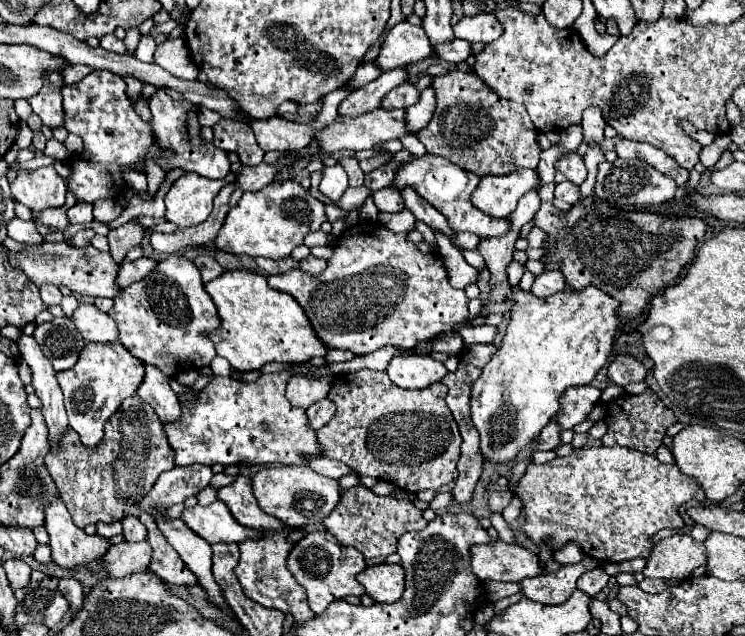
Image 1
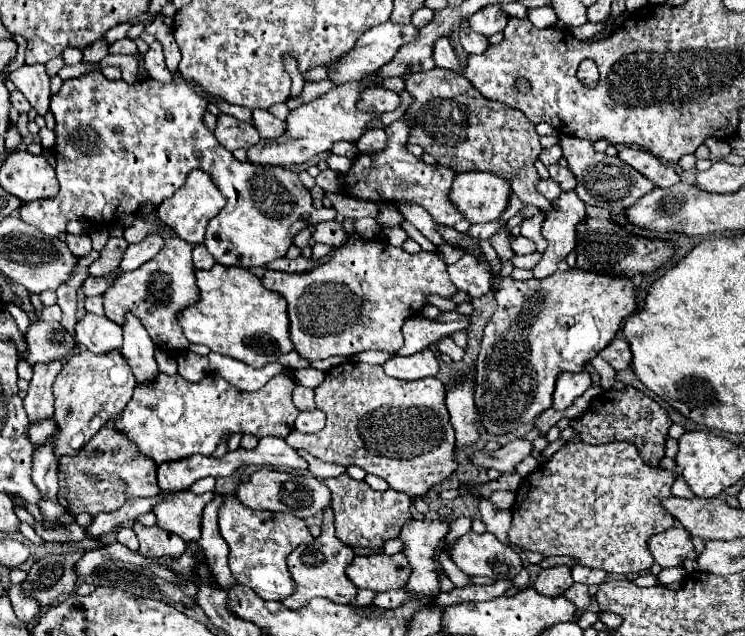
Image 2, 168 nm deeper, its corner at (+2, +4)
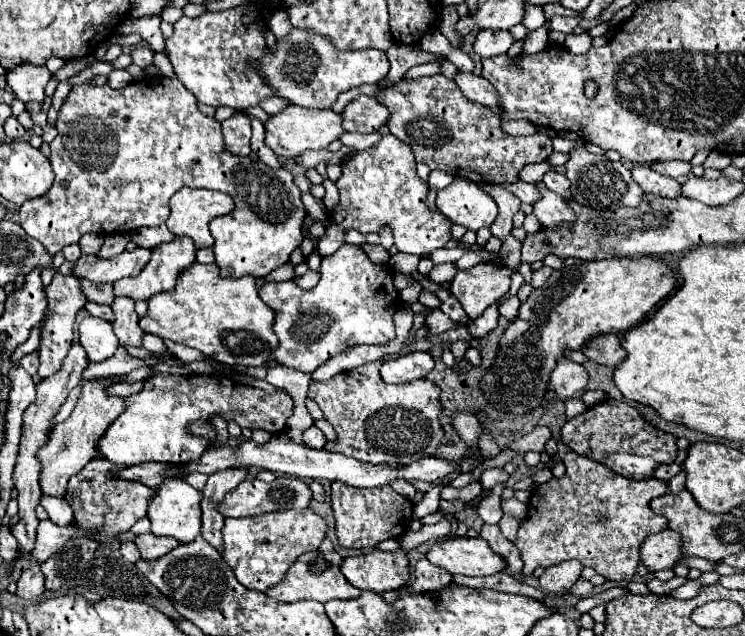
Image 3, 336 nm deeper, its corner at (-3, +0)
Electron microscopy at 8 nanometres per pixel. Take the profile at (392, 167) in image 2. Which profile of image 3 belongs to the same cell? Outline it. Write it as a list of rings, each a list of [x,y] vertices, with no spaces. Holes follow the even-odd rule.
[[[392,134],[384,136],[374,148],[358,152],[356,156],[352,156],[352,160],[344,162],[342,176],[336,182],[336,186],[340,190],[340,204],[330,214],[332,222],[326,226],[326,236],[318,240],[320,256],[334,254],[344,244],[344,230],[348,230],[348,228],[354,228],[354,230],[366,234],[366,232],[378,232],[380,226],[388,224],[394,232],[396,248],[400,252],[408,252],[408,254],[416,254],[416,256],[424,256],[436,248],[444,248],[446,242],[452,238],[452,222],[448,218],[444,218],[444,214],[440,214],[438,210],[430,210],[426,204],[430,186],[424,180],[420,180],[420,176],[416,174],[416,162],[414,162],[412,150],[402,140],[396,140],[396,136],[392,136]]]

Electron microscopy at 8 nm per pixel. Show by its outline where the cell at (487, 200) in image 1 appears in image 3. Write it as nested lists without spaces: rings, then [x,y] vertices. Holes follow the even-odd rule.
[[[456,178],[450,186],[446,186],[444,190],[438,192],[436,196],[436,206],[438,210],[448,216],[454,224],[466,226],[468,230],[480,230],[480,228],[488,228],[492,226],[492,222],[498,216],[498,206],[494,202],[494,198],[490,194],[486,194],[476,182],[472,180],[464,180],[464,178]]]

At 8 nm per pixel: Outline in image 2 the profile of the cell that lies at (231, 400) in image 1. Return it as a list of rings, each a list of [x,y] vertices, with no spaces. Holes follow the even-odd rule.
[[[209,372],[201,382],[187,382],[179,374],[167,376],[157,374],[153,382],[137,384],[131,402],[115,418],[113,426],[125,438],[129,438],[143,456],[149,456],[157,464],[163,460],[179,460],[193,454],[209,456],[215,452],[221,436],[229,434],[255,434],[265,436],[287,436],[293,430],[293,422],[299,410],[291,402],[293,380],[279,374],[271,378],[261,390],[243,392],[223,380],[219,374]]]

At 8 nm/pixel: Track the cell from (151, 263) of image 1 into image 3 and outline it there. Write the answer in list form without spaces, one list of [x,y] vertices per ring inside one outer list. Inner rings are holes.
[[[58,252],[54,256],[54,280],[52,284],[48,286],[46,294],[48,294],[48,314],[50,318],[46,320],[46,324],[42,326],[42,342],[40,342],[40,348],[38,348],[38,356],[40,356],[40,368],[38,368],[38,376],[40,378],[48,378],[48,376],[54,376],[58,370],[60,370],[60,364],[62,360],[66,358],[70,346],[72,346],[72,328],[74,328],[74,320],[76,320],[76,314],[78,310],[88,302],[84,300],[84,292],[80,288],[80,280],[74,278],[74,276],[62,276],[58,272],[60,264],[64,262],[64,254]]]

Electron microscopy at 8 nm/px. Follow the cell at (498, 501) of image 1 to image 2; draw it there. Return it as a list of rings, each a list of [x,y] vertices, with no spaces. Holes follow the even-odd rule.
[[[483,498],[479,502],[479,510],[481,510],[481,516],[483,516],[481,520],[483,520],[487,532],[497,536],[503,544],[511,546],[511,540],[507,538],[507,532],[509,532],[509,526],[511,526],[511,510],[495,508],[487,498]]]

